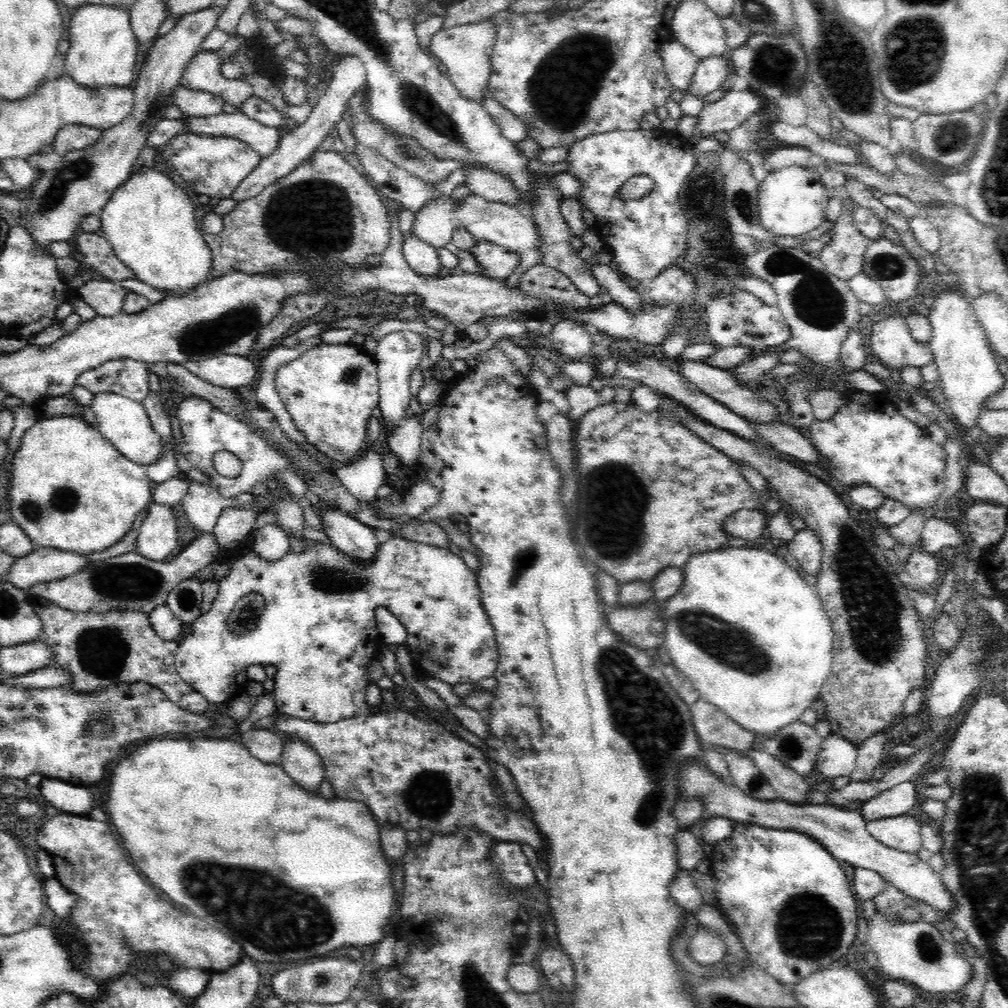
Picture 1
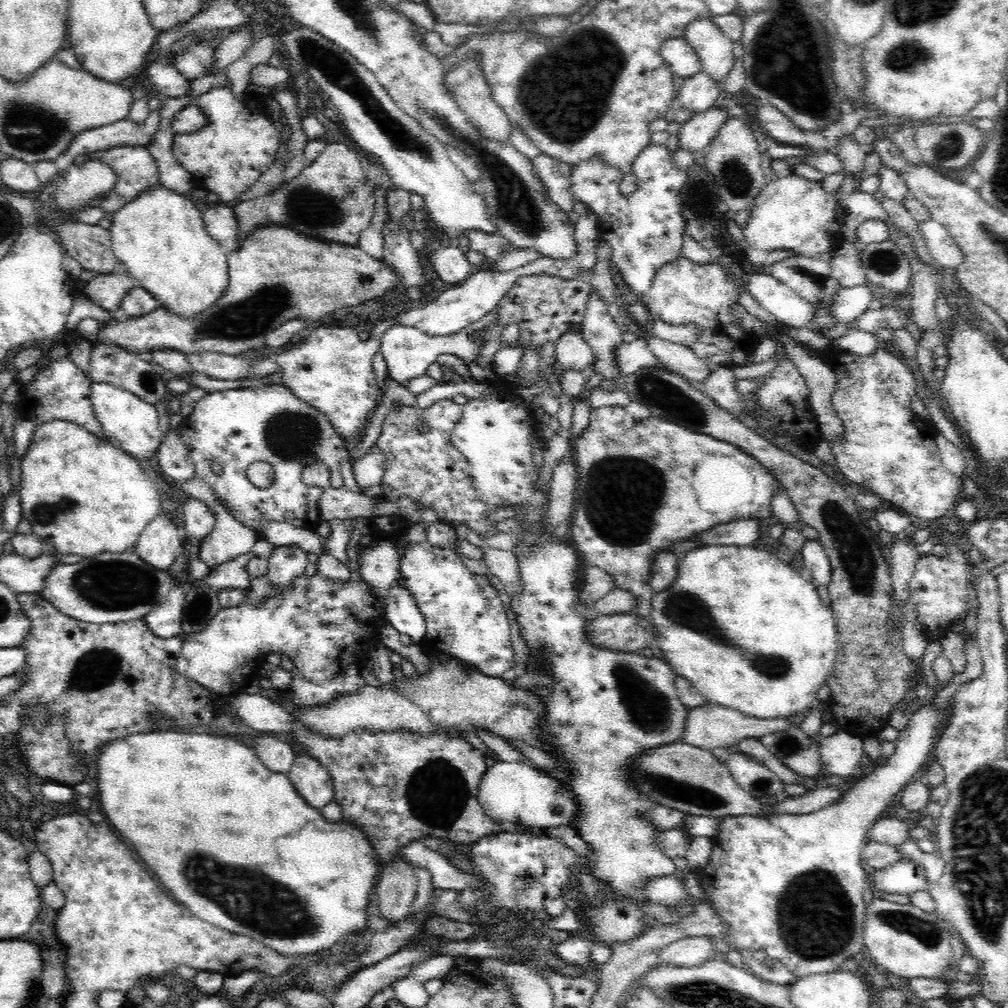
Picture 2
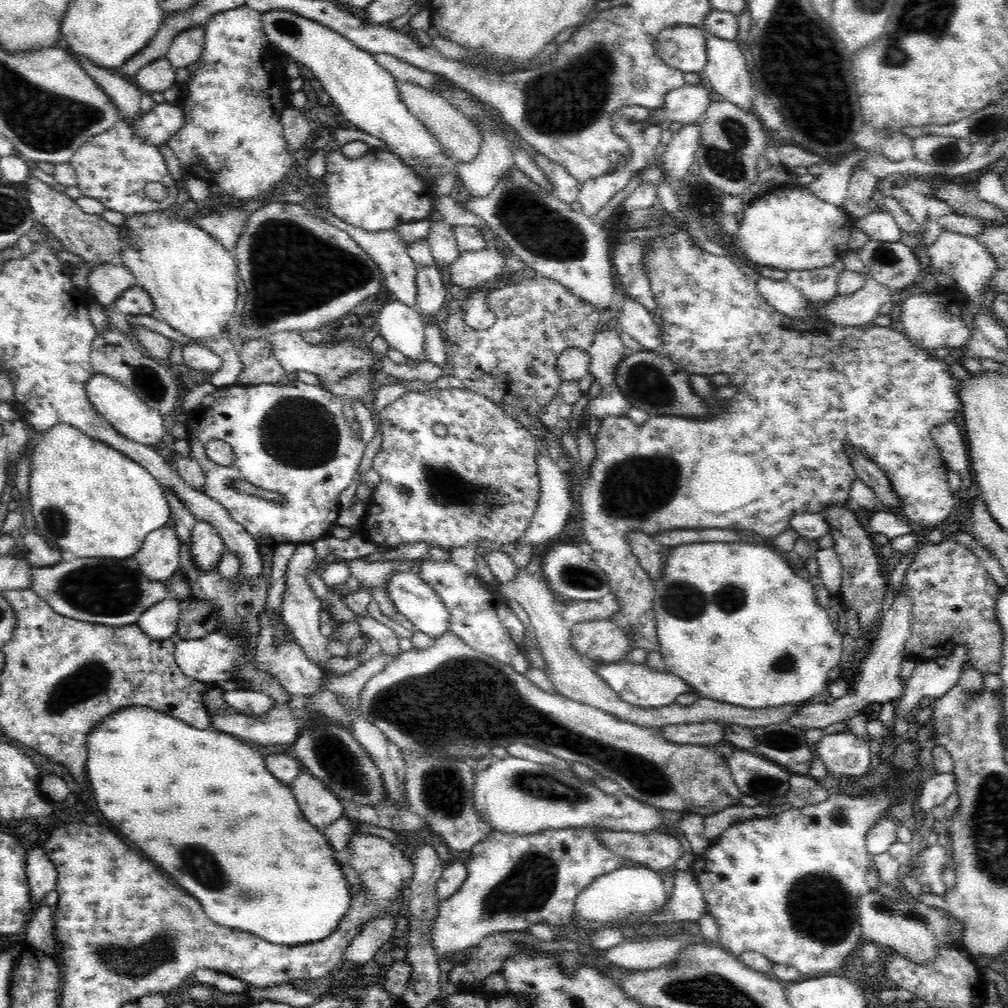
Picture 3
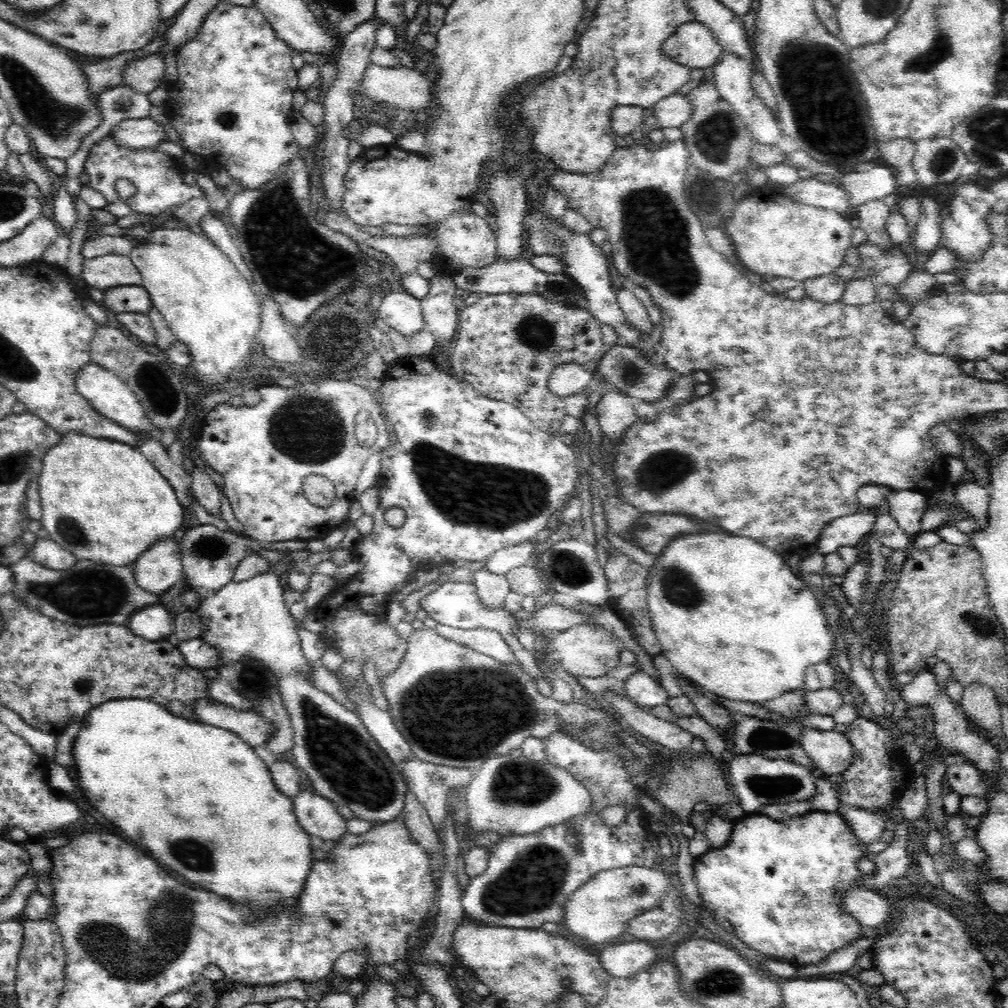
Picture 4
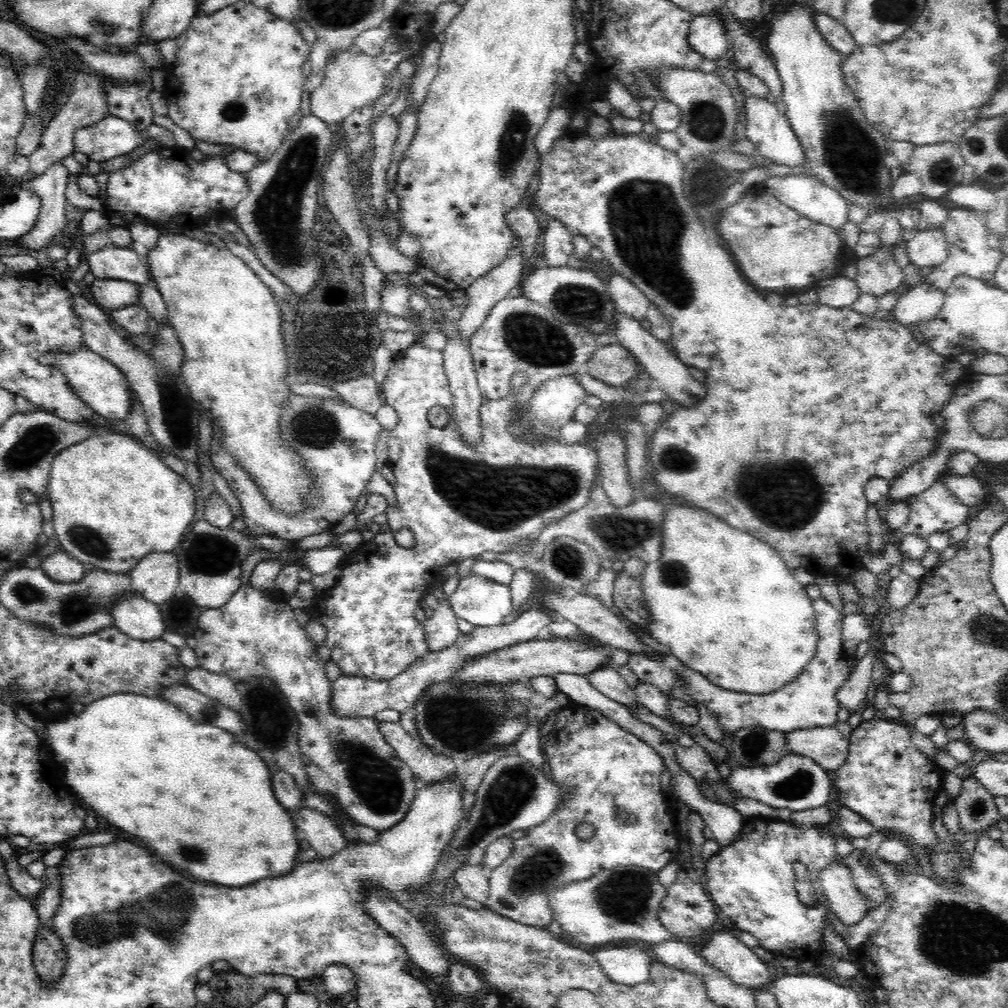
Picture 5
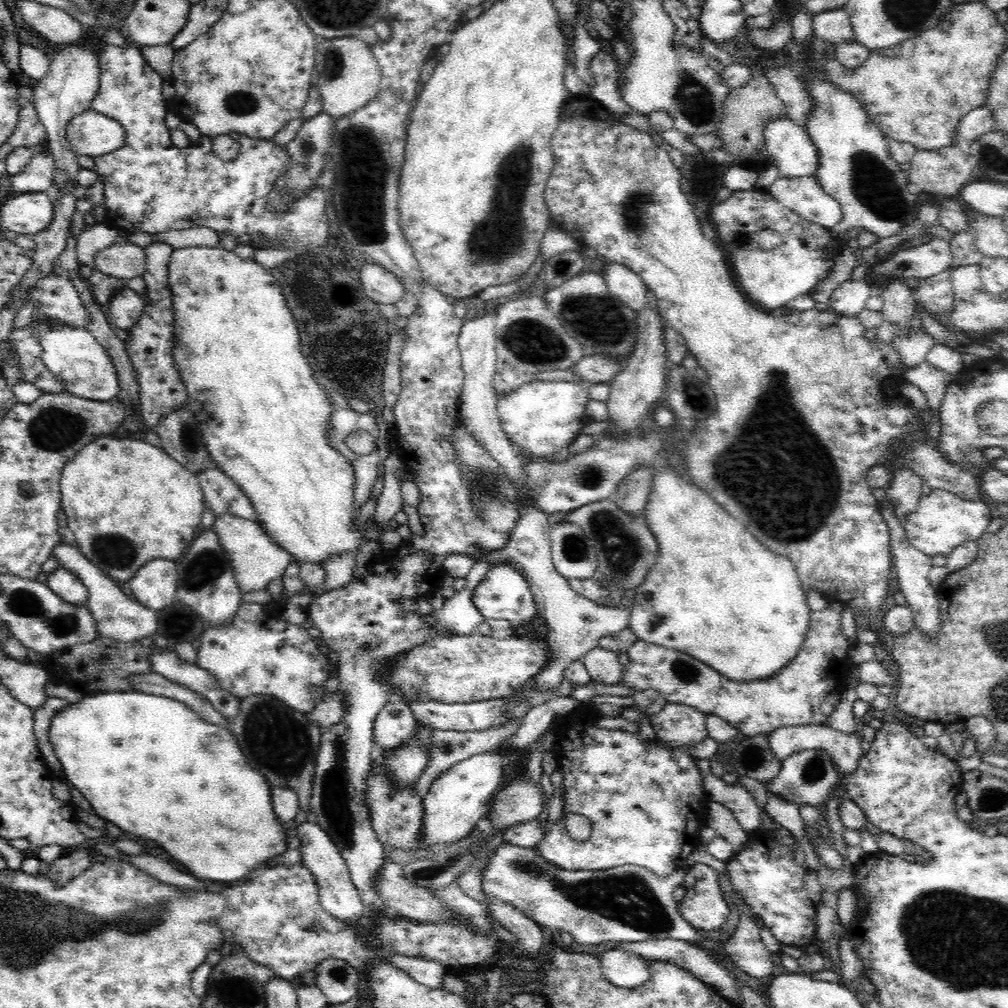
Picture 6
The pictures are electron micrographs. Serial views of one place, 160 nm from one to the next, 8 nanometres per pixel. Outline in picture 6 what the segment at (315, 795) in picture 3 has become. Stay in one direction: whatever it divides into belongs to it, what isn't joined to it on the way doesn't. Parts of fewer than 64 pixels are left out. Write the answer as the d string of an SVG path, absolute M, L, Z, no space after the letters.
M304 822L297 827L300 839L301 862L314 875L318 887L319 903L328 914L340 920L356 920L366 913L360 891L356 888L344 858L332 842L330 835L318 826L318 823Z

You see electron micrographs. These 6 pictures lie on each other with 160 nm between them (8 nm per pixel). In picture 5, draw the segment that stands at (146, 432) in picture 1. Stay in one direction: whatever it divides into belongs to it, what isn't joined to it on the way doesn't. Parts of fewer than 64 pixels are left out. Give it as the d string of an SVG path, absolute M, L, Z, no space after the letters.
M84 344L69 353L68 351L48 351L42 356L40 362L59 368L66 376L74 394L81 397L100 417L112 419L121 424L122 420L128 416L132 403L125 376L118 367L92 351L88 345Z

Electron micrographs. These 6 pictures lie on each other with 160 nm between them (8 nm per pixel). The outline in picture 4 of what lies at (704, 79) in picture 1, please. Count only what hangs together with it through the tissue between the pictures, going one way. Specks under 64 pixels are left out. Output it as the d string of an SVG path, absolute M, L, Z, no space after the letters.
M670 95L654 106L654 117L660 128L679 128L692 117L694 106L682 95Z

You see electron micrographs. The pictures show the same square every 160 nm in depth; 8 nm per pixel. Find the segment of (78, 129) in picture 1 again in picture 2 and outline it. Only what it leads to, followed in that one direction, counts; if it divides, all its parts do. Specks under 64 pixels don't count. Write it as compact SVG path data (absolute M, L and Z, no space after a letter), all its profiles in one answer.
M156 111L150 112L144 125L125 119L112 125L82 132L74 138L67 152L53 161L54 165L57 167L59 176L64 176L78 156L94 154L100 149L122 145L150 146L160 124L161 113Z

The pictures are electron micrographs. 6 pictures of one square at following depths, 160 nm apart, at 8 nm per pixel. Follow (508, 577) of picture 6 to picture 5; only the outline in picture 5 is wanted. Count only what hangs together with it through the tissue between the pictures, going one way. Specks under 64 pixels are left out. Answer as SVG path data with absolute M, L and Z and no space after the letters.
M472 574L460 580L449 602L456 617L476 627L501 625L514 608L510 586Z

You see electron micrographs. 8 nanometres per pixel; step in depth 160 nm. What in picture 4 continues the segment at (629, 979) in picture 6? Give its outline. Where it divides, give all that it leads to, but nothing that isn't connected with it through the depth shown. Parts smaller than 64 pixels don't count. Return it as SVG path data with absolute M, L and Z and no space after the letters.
M624 942L604 948L597 957L608 974L626 978L638 974L640 970L652 970L657 962L658 950L642 942Z

